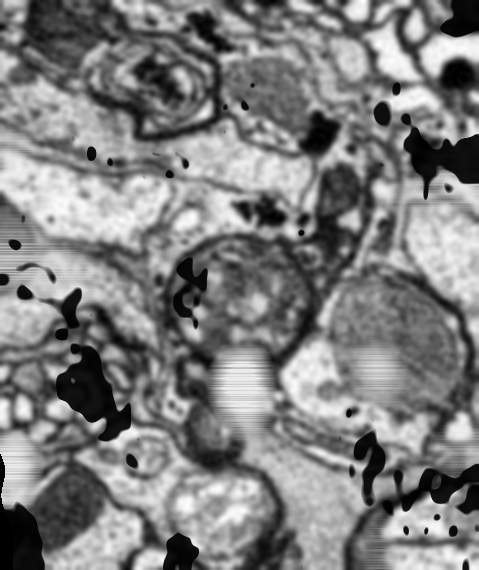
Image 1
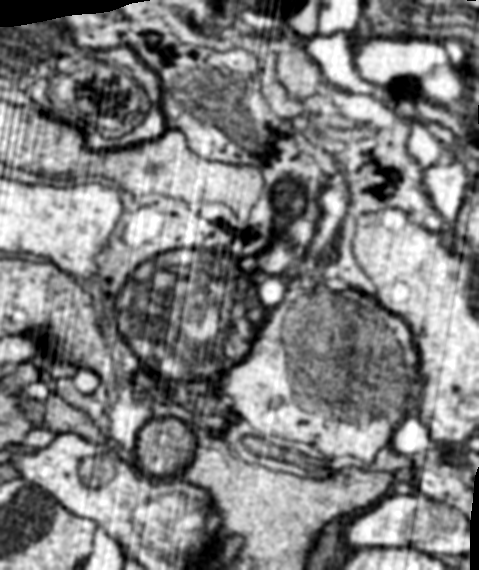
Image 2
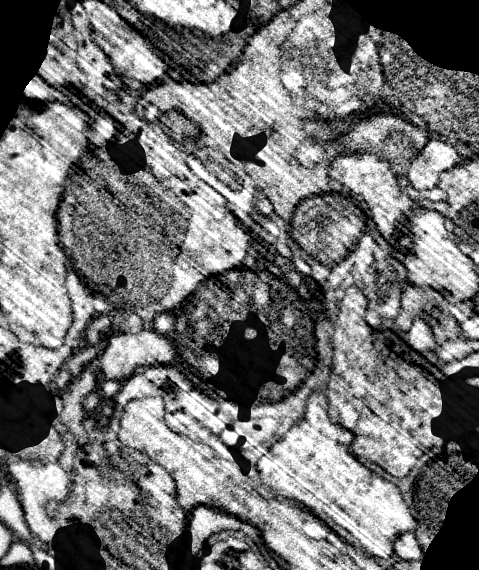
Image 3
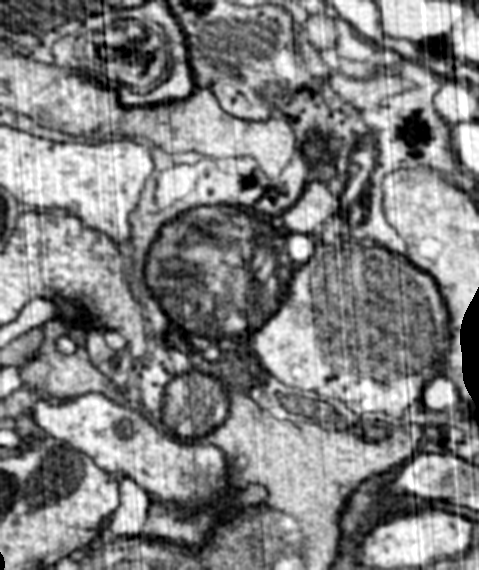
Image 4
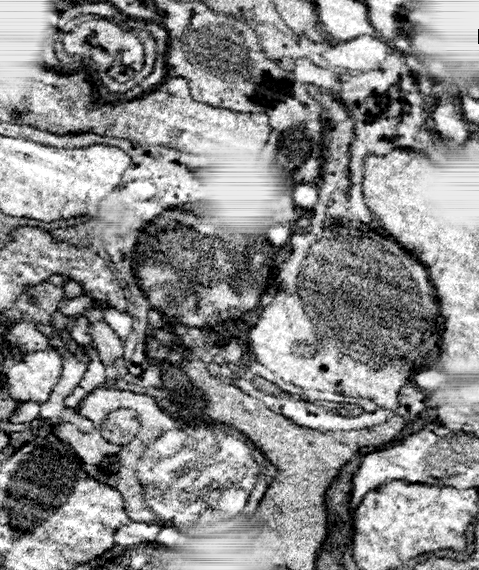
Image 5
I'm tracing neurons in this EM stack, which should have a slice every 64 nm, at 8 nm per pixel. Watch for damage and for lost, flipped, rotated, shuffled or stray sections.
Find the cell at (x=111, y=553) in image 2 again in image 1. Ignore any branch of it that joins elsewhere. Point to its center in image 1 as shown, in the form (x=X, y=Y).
(x=151, y=560)

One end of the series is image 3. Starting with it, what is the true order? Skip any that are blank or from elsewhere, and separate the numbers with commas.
3, 4, 2, 1, 5

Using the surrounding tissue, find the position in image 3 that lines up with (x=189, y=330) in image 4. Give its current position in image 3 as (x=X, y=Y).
(x=298, y=295)

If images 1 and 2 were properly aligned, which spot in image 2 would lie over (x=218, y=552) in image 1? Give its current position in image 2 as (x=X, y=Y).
(x=170, y=565)

